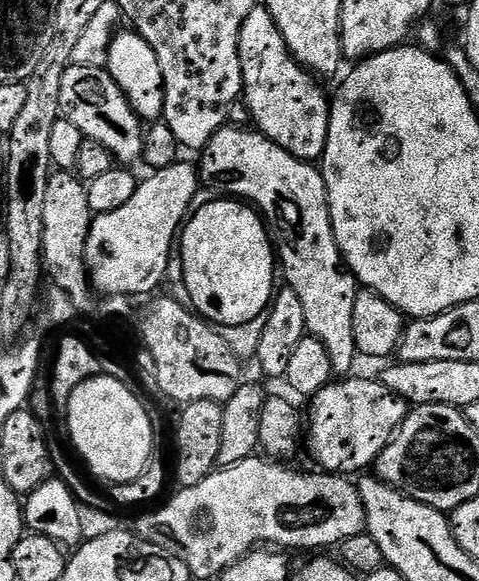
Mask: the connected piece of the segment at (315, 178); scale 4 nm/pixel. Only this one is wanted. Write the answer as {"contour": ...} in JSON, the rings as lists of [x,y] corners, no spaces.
{"contour":[[[231,127],[220,128],[218,134],[207,143],[207,147],[202,149],[203,165],[200,163],[197,168],[202,187],[212,188],[213,191],[219,192],[215,194],[223,198],[250,202],[258,209],[269,225],[271,243],[282,268],[282,279],[284,276],[287,279],[284,280],[286,287],[295,291],[297,298],[301,298],[301,306],[305,310],[307,335],[321,342],[321,346],[325,346],[325,354],[329,354],[332,373],[339,378],[346,377],[350,373],[347,371],[354,366],[355,360],[357,361],[353,338],[353,302],[361,288],[355,277],[345,271],[343,258],[339,255],[322,171],[314,163],[297,159],[258,131],[242,132],[239,128]]]}

